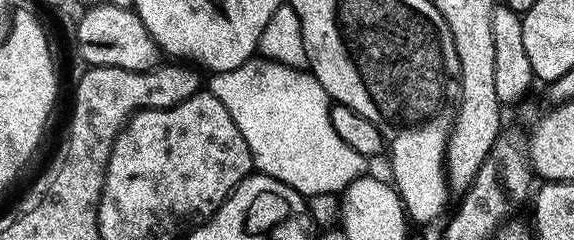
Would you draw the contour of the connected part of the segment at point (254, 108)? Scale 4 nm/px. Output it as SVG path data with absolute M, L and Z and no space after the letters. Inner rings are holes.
M260 52L246 57L241 64L236 64L233 68L212 72L209 77L207 91L213 92L226 106L230 118L234 118L236 132L242 134L249 161L263 168L265 172L273 172L290 187L305 190L304 188L316 188L319 184L335 185L356 168L356 163L361 163L360 153L342 138L338 130L332 97L307 67Z

